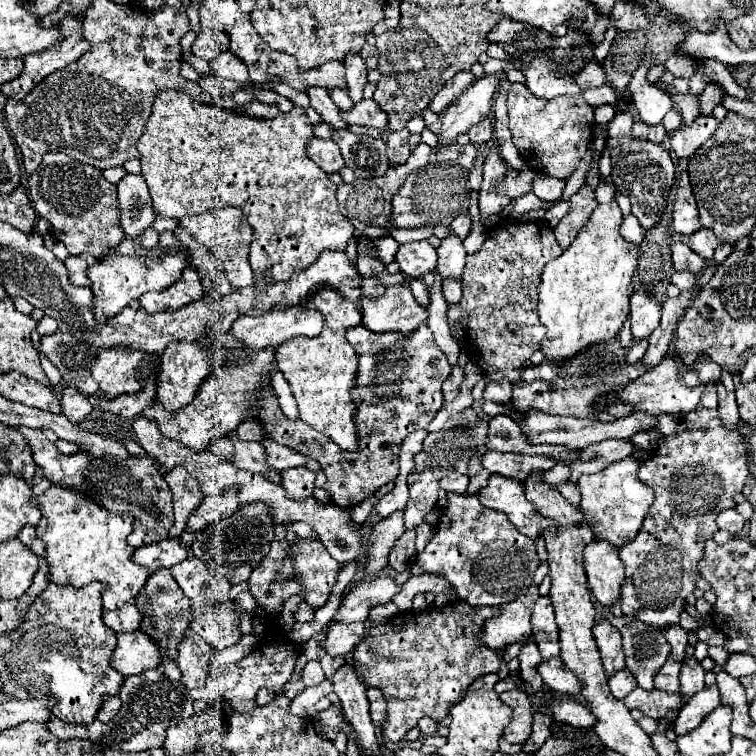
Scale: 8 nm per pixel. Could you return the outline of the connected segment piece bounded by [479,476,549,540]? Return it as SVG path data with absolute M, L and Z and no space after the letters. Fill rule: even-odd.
M491 476L489 486L481 492L481 504L505 512L505 516L515 524L519 532L531 540L543 538L549 528L549 522L535 510L533 502L525 498L523 484L519 480L509 480L505 476Z

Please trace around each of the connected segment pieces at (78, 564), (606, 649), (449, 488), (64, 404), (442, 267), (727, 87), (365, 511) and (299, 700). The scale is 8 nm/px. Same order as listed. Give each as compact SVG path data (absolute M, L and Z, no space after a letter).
M49 488L37 498L37 504L43 514L37 526L37 538L45 544L45 560L51 582L57 586L71 584L75 588L81 588L81 584L89 584L93 580L103 582L103 610L117 610L137 596L149 578L149 572L131 560L133 548L127 544L127 536L133 530L133 518L129 514L117 516L105 512L105 508L97 506L87 496L65 488Z
M603 620L603 622L593 626L593 636L597 640L607 676L615 674L617 670L623 670L625 668L625 654L623 654L623 648L621 648L619 630L613 628L607 620Z
M453 474L453 476L443 478L439 482L439 486L445 492L467 492L467 484L469 484L469 476L467 474Z
M65 388L63 396L61 396L61 412L73 422L73 424L81 424L83 420L89 418L93 406L87 400L87 396L79 394L77 388Z
M449 234L447 238L441 240L441 246L437 248L439 254L439 264L437 264L437 272L443 280L453 278L453 280L461 280L463 268L465 268L465 250L461 244L461 238L457 234Z
M705 60L705 62L699 66L699 72L709 77L711 81L715 80L715 82L722 84L724 90L731 97L739 98L739 100L743 101L750 100L747 91L737 84L728 69L722 63L715 60Z
M370 498L364 500L361 504L353 507L351 509L351 516L353 520L358 524L364 524L368 516L370 515L373 507L375 505L375 500Z
M325 680L325 682L317 684L317 686L309 686L309 688L305 688L305 690L291 702L291 708L289 708L289 710L291 710L295 716L301 716L301 718L305 718L305 720L311 720L311 718L315 716L315 704L317 704L317 700L325 698L329 692L333 692L331 680Z

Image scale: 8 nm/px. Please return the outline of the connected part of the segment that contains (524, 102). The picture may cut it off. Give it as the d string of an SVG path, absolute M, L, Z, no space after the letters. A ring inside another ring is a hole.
M511 84L507 106L513 142L529 168L537 174L555 176L561 180L571 176L595 134L593 108L583 100L583 96L557 96L553 100L545 100L537 98L523 84Z

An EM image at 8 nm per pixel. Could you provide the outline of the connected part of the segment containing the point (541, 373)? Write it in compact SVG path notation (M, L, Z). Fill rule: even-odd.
M611 340L609 344L599 344L589 348L587 354L579 354L569 364L563 366L547 360L539 366L529 366L515 382L511 400L513 404L517 404L517 408L521 408L521 412L529 412L529 408L537 408L547 414L587 418L589 404L593 404L595 396L603 392L611 392L613 388L621 388L621 384L629 384L633 382L633 378L639 378L645 372L641 362L627 364L623 360L627 352L629 348L623 348L619 340Z

